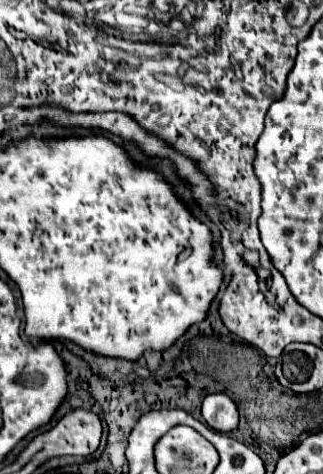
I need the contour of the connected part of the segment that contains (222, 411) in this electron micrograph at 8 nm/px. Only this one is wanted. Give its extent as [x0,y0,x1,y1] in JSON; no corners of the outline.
[202,393,238,433]

